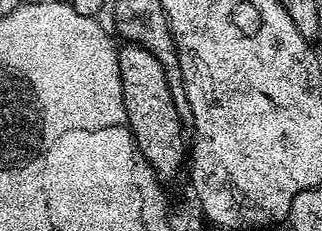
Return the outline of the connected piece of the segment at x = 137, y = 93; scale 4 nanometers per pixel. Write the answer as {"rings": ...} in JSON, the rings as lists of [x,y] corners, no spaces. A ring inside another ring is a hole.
{"rings":[[[123,44],[117,50],[117,76],[121,80],[121,92],[125,100],[125,112],[127,123],[135,137],[137,148],[141,156],[145,156],[147,163],[153,168],[153,172],[160,179],[168,180],[179,169],[185,166],[185,145],[181,138],[181,121],[177,116],[177,104],[173,104],[173,92],[169,88],[169,80],[165,76],[165,68],[153,52],[147,52],[140,46]]]}

